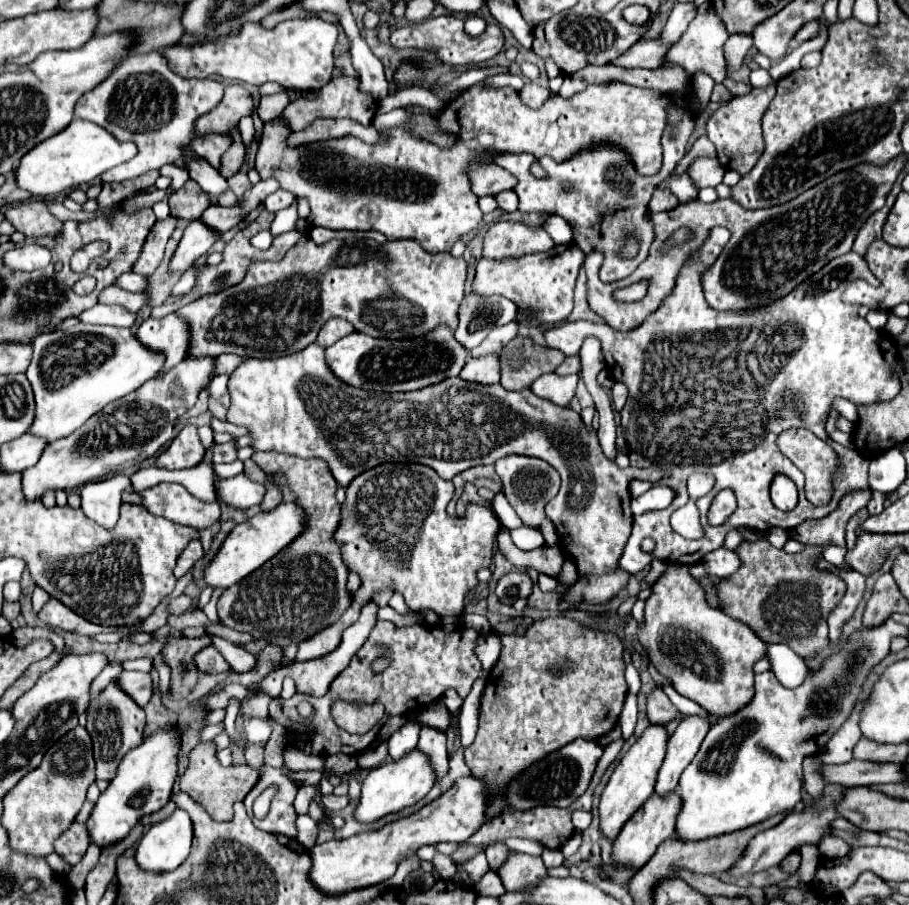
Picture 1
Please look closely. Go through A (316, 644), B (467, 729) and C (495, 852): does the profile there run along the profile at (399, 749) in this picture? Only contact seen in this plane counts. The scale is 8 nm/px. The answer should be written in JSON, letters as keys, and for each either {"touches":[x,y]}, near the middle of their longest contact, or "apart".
{"A":"apart","B":"apart","C":"apart"}

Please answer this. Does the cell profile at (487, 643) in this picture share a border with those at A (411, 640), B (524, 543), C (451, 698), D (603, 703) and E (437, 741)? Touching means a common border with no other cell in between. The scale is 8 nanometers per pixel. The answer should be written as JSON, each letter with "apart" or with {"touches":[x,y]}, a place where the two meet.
{"A":{"touches":[476,654]},"B":"apart","C":"apart","D":{"touches":[500,653]},"E":"apart"}

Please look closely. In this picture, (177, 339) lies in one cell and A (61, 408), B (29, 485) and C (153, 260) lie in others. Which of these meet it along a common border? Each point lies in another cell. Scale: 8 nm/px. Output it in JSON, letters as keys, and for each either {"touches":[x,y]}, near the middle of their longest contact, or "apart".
{"A":{"touches":[152,349]},"B":{"touches":[175,365]},"C":"apart"}

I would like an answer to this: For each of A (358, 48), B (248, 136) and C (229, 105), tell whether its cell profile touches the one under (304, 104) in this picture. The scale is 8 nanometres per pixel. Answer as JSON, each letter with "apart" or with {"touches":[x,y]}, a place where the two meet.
{"A":{"touches":[363,91]},"B":"apart","C":"apart"}

